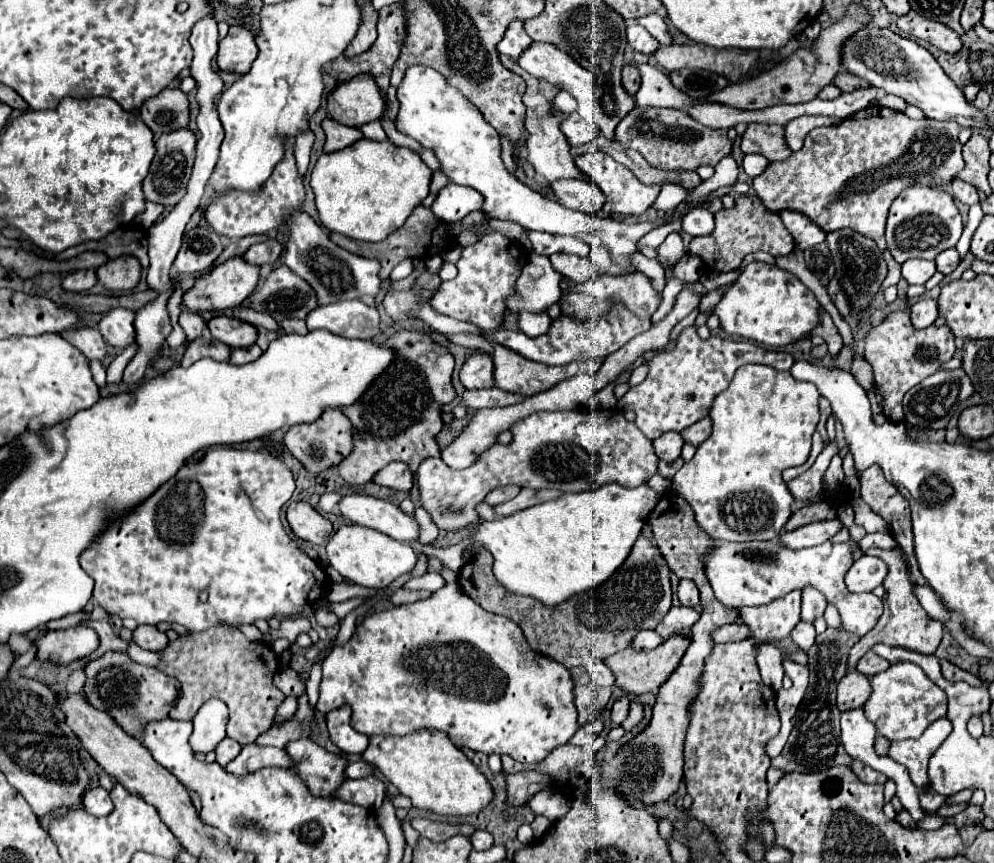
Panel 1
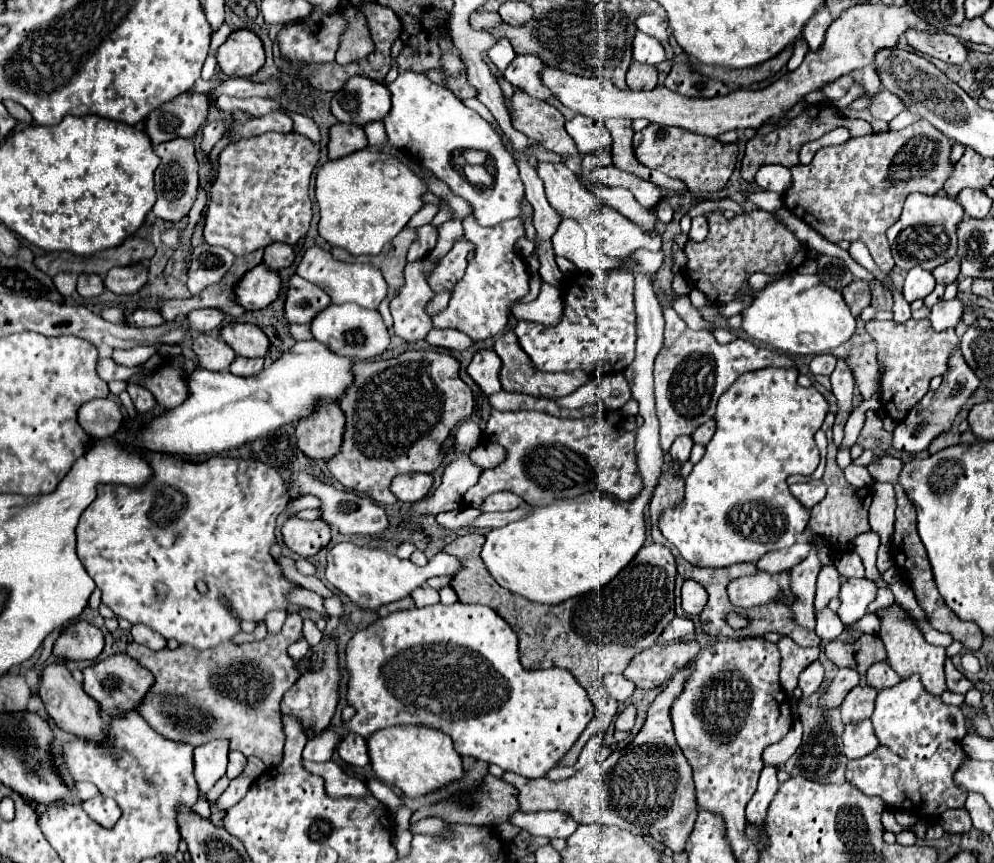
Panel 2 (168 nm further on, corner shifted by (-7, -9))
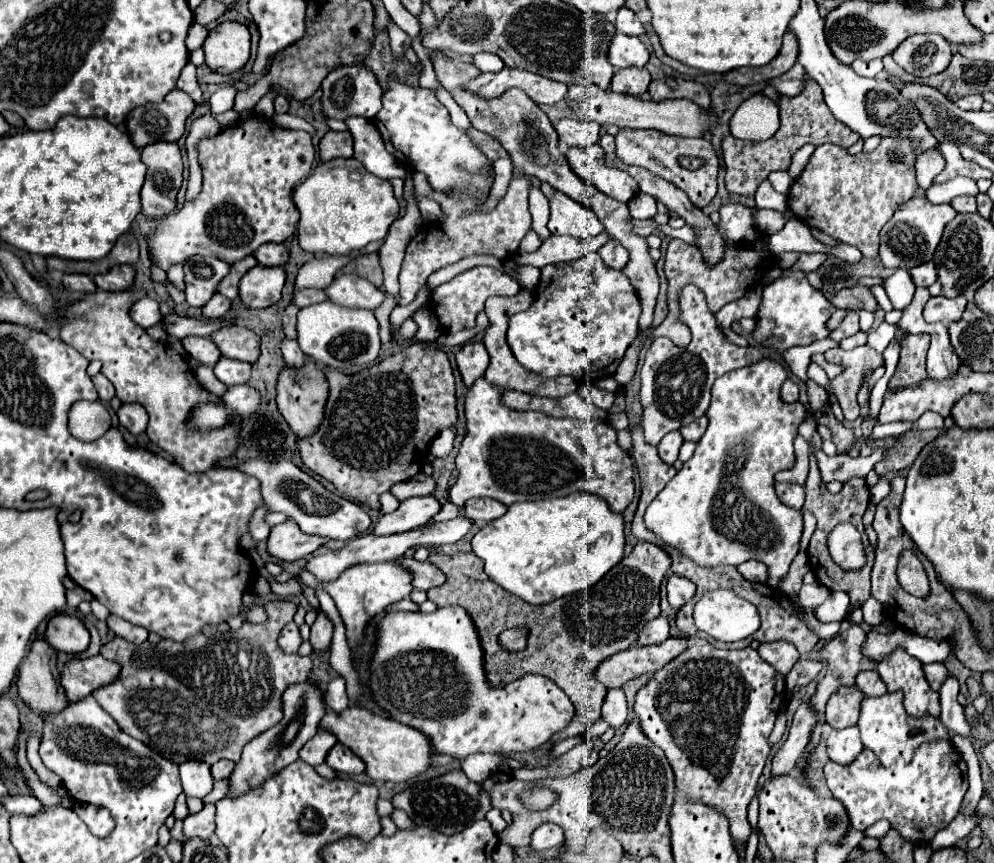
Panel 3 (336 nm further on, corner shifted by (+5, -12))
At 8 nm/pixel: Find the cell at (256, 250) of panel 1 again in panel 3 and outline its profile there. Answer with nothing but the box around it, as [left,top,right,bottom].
[253,244,289,266]

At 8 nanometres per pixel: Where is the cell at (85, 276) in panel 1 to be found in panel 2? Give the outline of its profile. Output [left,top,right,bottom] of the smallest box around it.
[77,275,105,299]

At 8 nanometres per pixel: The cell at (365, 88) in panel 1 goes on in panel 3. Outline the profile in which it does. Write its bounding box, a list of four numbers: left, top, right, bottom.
[321,64,383,120]

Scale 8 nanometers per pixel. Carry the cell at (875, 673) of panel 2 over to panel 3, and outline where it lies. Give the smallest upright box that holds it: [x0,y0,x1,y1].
[855,670,887,696]

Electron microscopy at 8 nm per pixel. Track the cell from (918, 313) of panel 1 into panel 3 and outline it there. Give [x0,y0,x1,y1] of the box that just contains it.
[925,296,967,324]

